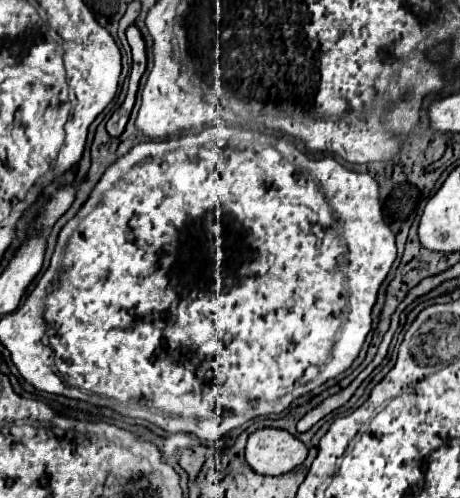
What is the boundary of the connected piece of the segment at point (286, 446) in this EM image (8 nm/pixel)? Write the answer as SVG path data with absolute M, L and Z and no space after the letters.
M263 426L255 430L245 448L247 464L257 474L285 474L307 458L309 448L283 428Z

